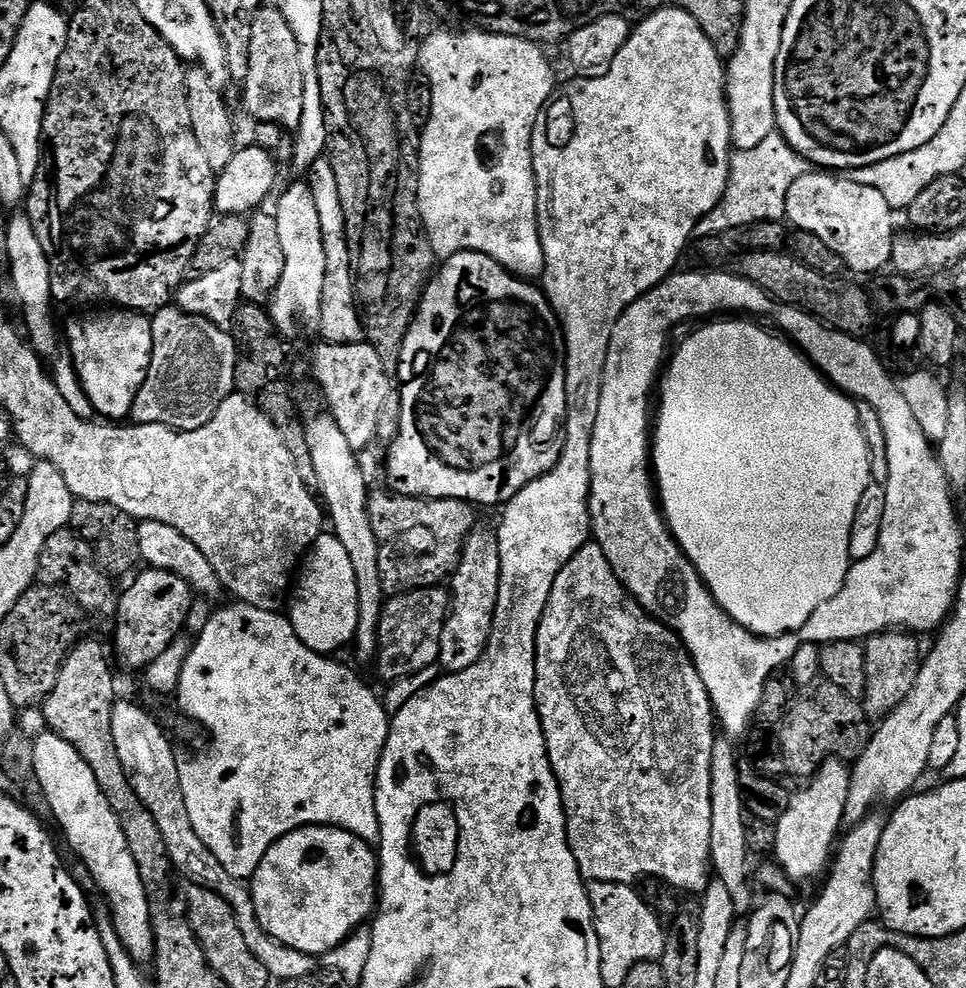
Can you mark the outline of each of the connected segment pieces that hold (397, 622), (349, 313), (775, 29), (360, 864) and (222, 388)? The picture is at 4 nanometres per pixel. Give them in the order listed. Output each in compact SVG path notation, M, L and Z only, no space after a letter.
M444 586L419 588L387 597L380 619L380 647L374 660L384 682L413 676L439 661L440 643L451 607L452 596Z
M317 162L311 165L310 172L312 172L312 180L310 179L310 187L312 189L312 193L314 194L314 202L318 206L318 215L321 218L322 224L322 236L325 240L325 250L326 250L326 276L325 276L325 288L324 293L321 296L321 312L318 317L318 323L320 323L320 332L324 335L323 339L327 341L329 344L354 344L360 341L363 341L366 336L366 325L362 319L362 312L361 309L358 307L358 293L356 290L356 285L354 283L354 248L353 245L350 243L350 237L348 234L348 230L346 227L346 221L344 219L344 206L340 198L340 190L335 181L335 179L328 178L328 180L324 180L324 170L326 174L326 168L323 168L323 163Z
M756 4L744 14L744 29L740 35L740 46L726 64L726 83L728 85L728 109L732 118L732 147L735 151L754 150L761 142L766 142L776 131L776 107L772 88L772 63L781 45L787 13L778 12L776 5Z
M314 824L310 828L295 828L290 834L286 834L262 858L258 870L252 873L250 881L251 907L254 908L254 915L260 919L259 927L264 928L272 940L276 939L277 945L292 947L302 954L315 956L317 958L327 957L328 952L338 947L347 939L354 930L359 929L364 919L367 921L373 915L374 909L378 904L378 856L373 851L373 845L368 844L360 836L355 836L353 832L348 832L345 828L334 828L323 824Z
M169 306L160 309L154 316L154 332L157 338L154 342L152 373L149 375L147 383L144 384L140 391L139 398L136 399L132 407L131 419L137 424L165 424L171 428L176 428L179 432L189 432L190 430L198 430L202 426L206 426L206 422L210 422L214 418L214 414L218 414L218 410L222 406L222 402L226 402L228 396L233 395L237 391L236 387L236 362L238 359L238 340L235 335L228 333L227 327L210 322L201 316L192 316L189 312L183 312L179 306Z

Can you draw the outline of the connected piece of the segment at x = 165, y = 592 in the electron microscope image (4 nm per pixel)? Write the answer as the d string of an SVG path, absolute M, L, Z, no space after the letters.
M151 566L129 586L123 589L114 613L116 619L116 652L128 668L145 670L166 648L176 641L184 631L188 611L192 608L192 587L178 574Z

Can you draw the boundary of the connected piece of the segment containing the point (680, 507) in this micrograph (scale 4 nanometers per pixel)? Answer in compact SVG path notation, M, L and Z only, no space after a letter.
M739 319L729 320L732 320L729 324L712 324L694 333L677 350L672 365L671 360L667 365L662 380L664 393L658 396L660 421L654 424L654 447L650 452L650 460L654 465L658 500L665 519L684 555L698 569L712 596L732 620L752 631L755 636L786 636L799 633L800 628L810 622L814 612L820 606L826 606L826 602L830 602L830 598L834 598L834 594L838 594L846 582L848 571L854 563L852 536L857 531L851 524L852 516L855 511L862 509L864 495L872 484L872 448L860 425L860 412L855 408L857 405L845 393L833 387L791 343L783 344L752 324L739 324L736 321Z

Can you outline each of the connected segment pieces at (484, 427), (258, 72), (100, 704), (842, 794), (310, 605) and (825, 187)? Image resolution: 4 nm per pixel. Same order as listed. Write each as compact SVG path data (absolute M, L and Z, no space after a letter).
M459 252L447 257L428 281L424 296L420 299L420 307L412 319L404 344L400 347L398 371L400 380L404 383L398 388L401 404L400 433L387 449L388 476L392 479L390 488L393 493L401 496L422 496L429 500L467 500L473 506L481 506L480 504L500 506L508 501L508 492L496 492L496 484L500 484L500 480L512 480L512 476L508 476L508 468L504 468L504 464L492 464L492 460L496 460L496 456L500 456L504 448L512 448L520 432L528 432L528 428L532 428L532 424L524 424L524 416L528 416L532 400L540 396L540 388L548 384L548 376L552 376L552 368L556 368L556 360L560 360L560 344L564 340L564 329L556 309L549 304L547 296L542 294L541 289L537 285L535 288L532 284L535 283L513 276L497 260L481 252Z
M275 6L261 7L252 19L252 33L248 43L248 76L242 82L244 102L248 112L256 120L265 120L268 124L281 124L284 128L299 129L300 123L306 117L304 107L308 104L308 76L304 73L306 57L300 52L300 42L290 22Z
M84 638L68 653L58 682L44 701L42 711L48 719L47 727L51 731L73 744L88 761L94 761L101 773L112 772L118 768L112 733L112 715L117 699L116 680L112 677L111 666L108 665L107 650L98 641Z
M840 758L827 760L819 772L811 777L809 784L812 785L793 795L789 809L774 824L776 829L774 860L791 881L812 880L820 875L823 877L833 859L838 837L845 827L843 815L846 814L846 800L850 794L852 778L849 765L844 764L847 763Z
M323 532L315 541L303 561L291 596L292 609L287 609L286 615L306 646L315 652L336 654L339 648L347 644L349 647L355 641L360 617L357 575L354 574L350 554L335 533Z
M809 170L794 186L787 198L787 223L817 236L836 256L841 256L856 272L876 272L892 263L892 242L898 232L891 220L894 209L887 198L870 186L858 186L850 178L824 170Z

